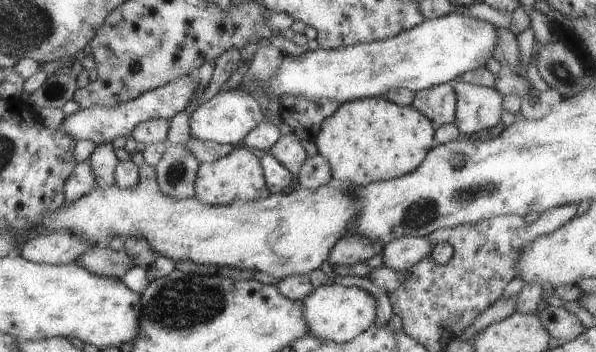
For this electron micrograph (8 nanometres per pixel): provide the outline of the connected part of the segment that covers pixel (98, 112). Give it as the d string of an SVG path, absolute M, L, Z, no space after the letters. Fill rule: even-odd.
M196 73L182 75L176 80L169 81L167 85L152 89L141 93L139 97L131 99L131 101L125 101L121 105L115 105L115 107L99 107L99 105L93 105L89 109L81 109L73 115L66 115L58 125L59 129L63 129L71 139L87 139L94 144L104 144L105 142L111 142L118 136L127 136L130 131L142 121L149 118L165 118L170 120L171 117L179 113L179 111L185 109L189 101L193 99L199 84L199 78Z

